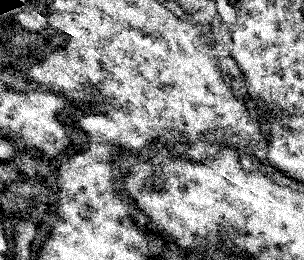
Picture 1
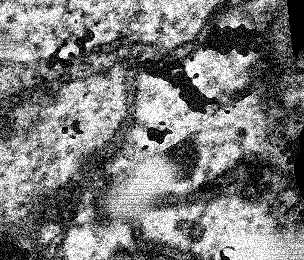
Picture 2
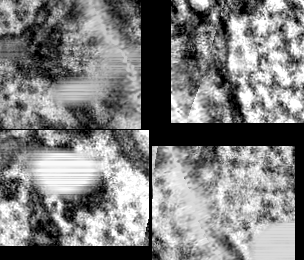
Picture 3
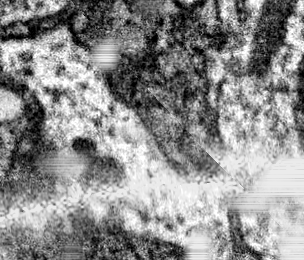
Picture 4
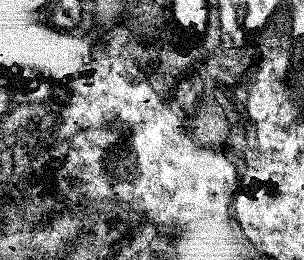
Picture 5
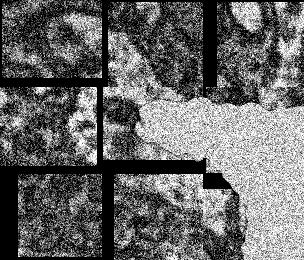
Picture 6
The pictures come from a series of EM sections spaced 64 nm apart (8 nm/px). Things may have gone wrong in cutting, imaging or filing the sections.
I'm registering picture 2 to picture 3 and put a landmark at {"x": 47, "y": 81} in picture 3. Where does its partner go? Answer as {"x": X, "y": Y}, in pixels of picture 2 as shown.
{"x": 32, "y": 221}

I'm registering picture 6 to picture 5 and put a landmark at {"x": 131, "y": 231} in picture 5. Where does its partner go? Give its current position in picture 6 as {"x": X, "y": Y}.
{"x": 152, "y": 227}

